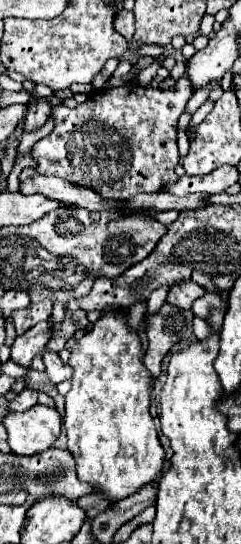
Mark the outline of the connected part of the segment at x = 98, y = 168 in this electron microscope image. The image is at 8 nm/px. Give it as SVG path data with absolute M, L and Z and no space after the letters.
M184 73L176 85L168 91L140 87L136 81L114 87L114 89L102 89L96 93L90 93L88 101L70 109L64 105L52 107L52 113L56 117L54 131L40 139L34 149L32 157L36 161L34 167L28 167L20 173L19 180L24 181L34 175L54 175L60 179L68 179L70 183L76 183L80 187L88 187L102 195L102 199L118 199L126 201L132 199L138 193L154 193L160 191L166 183L174 183L178 177L174 173L174 167L178 165L178 145L176 145L176 121L184 113L188 99L194 93L194 85Z

